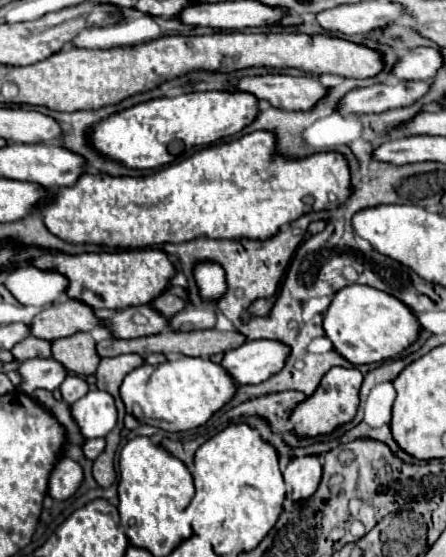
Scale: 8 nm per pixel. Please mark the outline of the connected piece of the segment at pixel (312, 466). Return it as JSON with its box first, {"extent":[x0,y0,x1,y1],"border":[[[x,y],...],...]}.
{"extent":[284,456,322,502],"border":[[[304,456],[290,460],[284,470],[288,498],[292,498],[294,502],[308,500],[320,486],[320,478],[322,478],[322,464],[318,456]]]}

